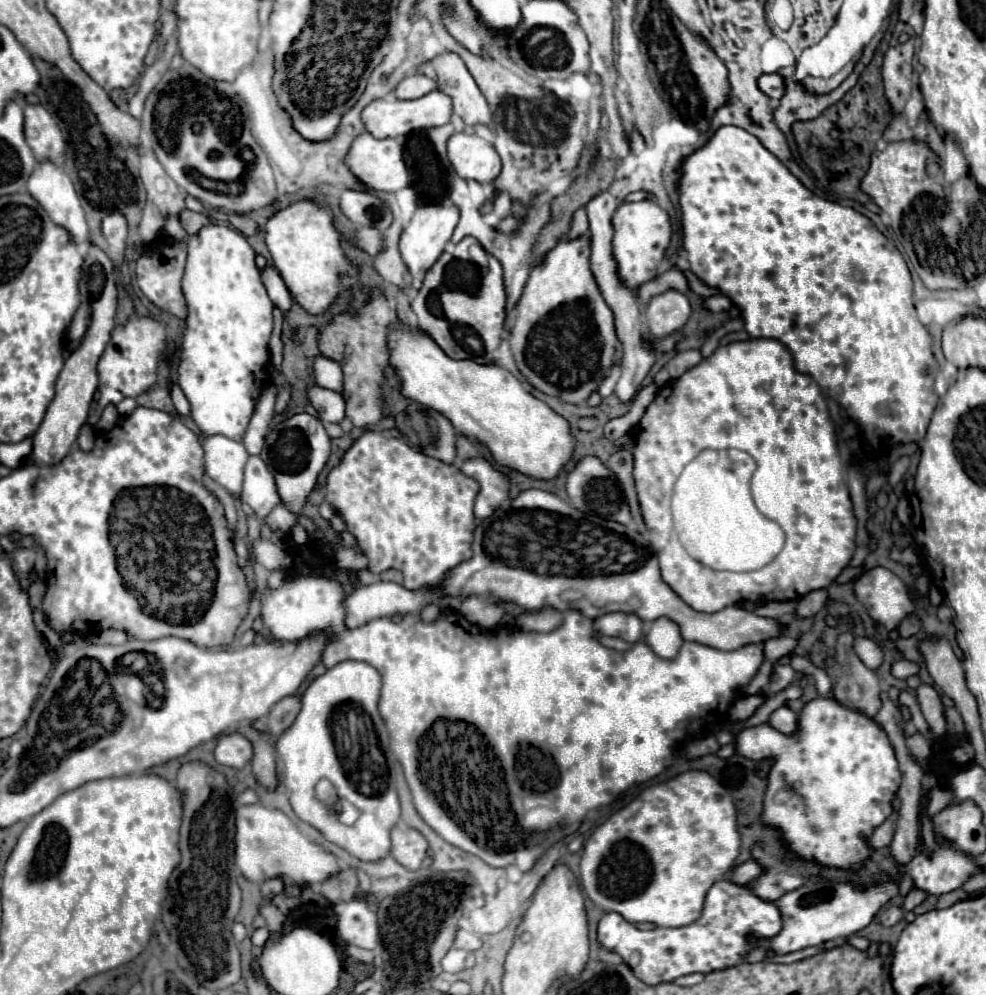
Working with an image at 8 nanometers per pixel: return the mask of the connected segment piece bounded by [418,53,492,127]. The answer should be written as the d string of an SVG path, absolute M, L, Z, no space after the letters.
M456 53L436 55L418 67L418 73L436 81L438 91L452 99L454 113L458 113L466 123L484 123L488 127L492 125L490 107L464 61Z

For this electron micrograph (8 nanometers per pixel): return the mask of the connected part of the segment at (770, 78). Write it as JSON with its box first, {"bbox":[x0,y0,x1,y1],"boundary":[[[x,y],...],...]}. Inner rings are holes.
{"bbox":[758,73,784,99],"boundary":[[[770,73],[770,75],[762,75],[758,79],[758,87],[770,97],[770,99],[780,99],[784,93],[784,77],[778,73]]]}

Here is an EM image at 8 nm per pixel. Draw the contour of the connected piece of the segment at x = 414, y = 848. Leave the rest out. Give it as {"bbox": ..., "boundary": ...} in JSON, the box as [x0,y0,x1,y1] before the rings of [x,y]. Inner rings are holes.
{"bbox":[390,829,428,871],"boundary":[[[392,829],[392,851],[390,855],[410,871],[418,871],[426,857],[428,841],[418,831]]]}

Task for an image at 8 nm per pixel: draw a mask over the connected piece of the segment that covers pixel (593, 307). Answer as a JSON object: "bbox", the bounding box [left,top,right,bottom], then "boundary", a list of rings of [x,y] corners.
{"bbox":[510,239,618,403],"boundary":[[[574,239],[560,241],[546,253],[528,277],[524,293],[516,307],[516,323],[510,333],[510,351],[520,375],[538,391],[550,397],[560,397],[566,403],[582,403],[598,389],[614,365],[614,351],[618,345],[614,315],[606,305],[596,279],[590,271],[590,241]]]}

